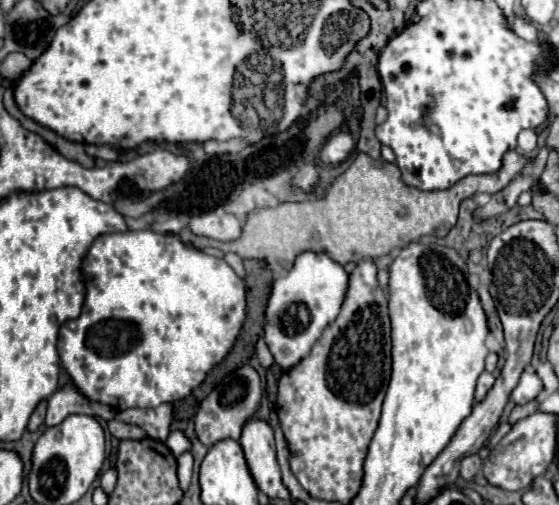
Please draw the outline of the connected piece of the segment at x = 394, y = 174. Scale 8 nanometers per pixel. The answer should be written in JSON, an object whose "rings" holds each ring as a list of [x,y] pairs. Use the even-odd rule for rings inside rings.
{"rings":[[[510,150],[502,156],[502,166],[494,174],[470,174],[464,176],[460,182],[450,186],[450,190],[432,190],[424,192],[414,186],[404,184],[402,174],[396,164],[384,162],[384,160],[372,160],[368,154],[358,154],[350,168],[342,172],[326,190],[324,198],[312,198],[306,202],[282,202],[276,208],[258,208],[252,210],[246,216],[246,222],[242,226],[242,236],[232,242],[214,242],[212,246],[224,250],[224,252],[234,252],[240,258],[256,258],[256,260],[266,260],[266,266],[272,270],[274,276],[280,276],[292,268],[292,262],[300,250],[318,250],[326,252],[334,262],[338,264],[348,264],[348,262],[360,262],[366,258],[378,258],[388,254],[394,248],[406,246],[408,242],[418,240],[420,236],[434,234],[434,236],[446,236],[448,230],[456,224],[458,218],[458,206],[464,198],[470,198],[476,192],[486,192],[486,194],[496,194],[500,192],[526,164],[526,158],[520,156],[518,152]],[[312,232],[318,234],[318,238],[312,236]]]}

